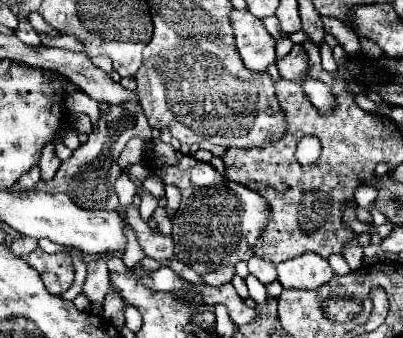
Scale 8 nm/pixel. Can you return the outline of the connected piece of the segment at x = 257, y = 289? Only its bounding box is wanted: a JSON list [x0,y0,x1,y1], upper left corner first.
[245,274,267,304]

